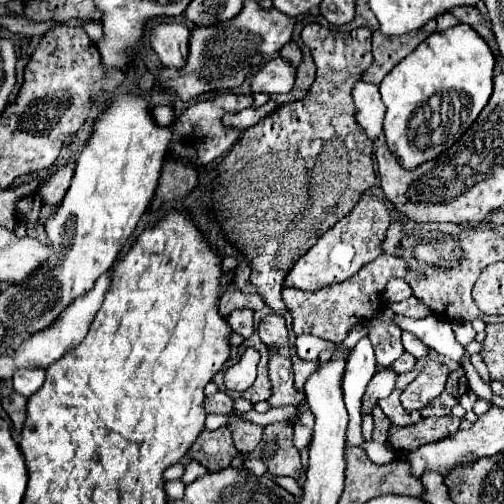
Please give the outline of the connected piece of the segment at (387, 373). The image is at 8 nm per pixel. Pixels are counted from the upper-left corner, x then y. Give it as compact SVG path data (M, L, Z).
M378 368L376 376L370 380L366 388L364 402L362 402L362 416L372 414L376 402L394 390L394 382L396 382L396 372L392 368Z

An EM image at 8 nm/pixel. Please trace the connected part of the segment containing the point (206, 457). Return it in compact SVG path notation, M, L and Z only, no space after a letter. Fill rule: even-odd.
M222 426L214 432L202 430L196 442L190 446L188 454L192 456L192 460L204 464L210 472L216 472L228 468L232 458L238 456L238 450L232 444L230 432L226 430L226 426Z

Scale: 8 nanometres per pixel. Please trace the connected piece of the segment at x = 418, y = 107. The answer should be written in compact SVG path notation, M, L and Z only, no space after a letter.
M458 24L428 36L390 70L380 84L386 104L384 134L390 152L406 170L436 158L468 130L492 96L494 66L496 58L484 38L468 24Z

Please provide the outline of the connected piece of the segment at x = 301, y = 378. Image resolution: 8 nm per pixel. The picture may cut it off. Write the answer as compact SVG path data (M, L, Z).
M294 352L294 358L292 358L292 366L294 366L294 374L296 374L296 390L304 392L304 382L308 380L308 376L312 376L316 372L316 366L320 366L318 362L312 362L312 360L302 360L296 352Z

